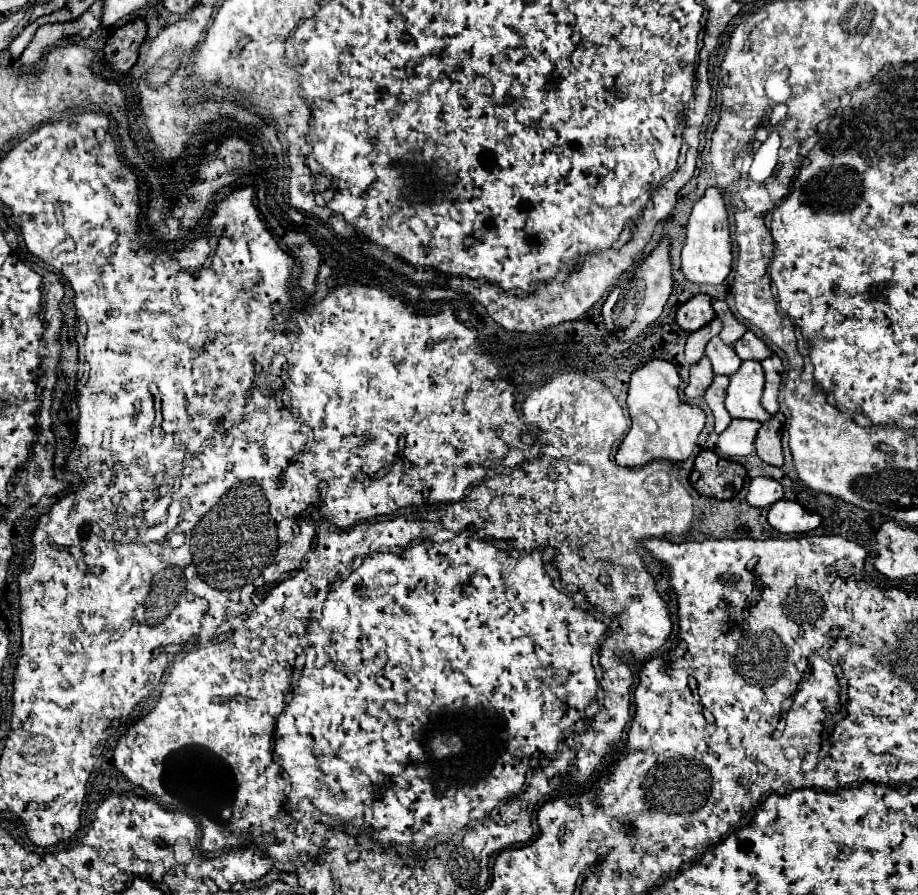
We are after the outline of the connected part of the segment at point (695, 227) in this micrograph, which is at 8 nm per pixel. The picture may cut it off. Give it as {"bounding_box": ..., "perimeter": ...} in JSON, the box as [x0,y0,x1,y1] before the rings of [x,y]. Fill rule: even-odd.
{"bounding_box":[681,188,731,286],"perimeter":[[[709,188],[705,196],[693,206],[687,234],[685,234],[685,246],[681,252],[681,270],[685,278],[693,284],[711,284],[719,286],[731,272],[731,238],[729,238],[729,222],[723,198],[717,188]],[[721,224],[721,228],[717,228]]]}

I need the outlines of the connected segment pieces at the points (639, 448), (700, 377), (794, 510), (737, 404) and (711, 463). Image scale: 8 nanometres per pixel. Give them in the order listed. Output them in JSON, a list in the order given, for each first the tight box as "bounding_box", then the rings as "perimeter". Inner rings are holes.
[{"bounding_box":[615,360,705,468],"perimeter":[[[651,360],[631,374],[627,406],[632,424],[615,456],[619,466],[639,468],[651,460],[683,462],[693,454],[697,438],[705,426],[705,412],[681,402],[677,394],[679,382],[677,368],[665,360]]]},{"bounding_box":[685,356,713,398],"perimeter":[[[703,356],[693,368],[691,368],[691,378],[685,388],[687,398],[703,398],[707,388],[713,382],[713,372],[711,372],[711,362],[707,356]]]},{"bounding_box":[769,500,821,534],"perimeter":[[[779,500],[769,510],[769,524],[781,534],[805,534],[821,524],[821,516],[803,510],[797,502]]]},{"bounding_box":[725,360,771,422],"perimeter":[[[747,360],[741,368],[731,376],[725,406],[733,418],[749,418],[757,422],[765,422],[771,416],[761,406],[761,392],[763,392],[763,368],[761,362]]]},{"bounding_box":[693,450,745,500],"perimeter":[[[701,450],[699,452],[699,456],[695,458],[695,470],[699,472],[699,480],[693,482],[693,488],[699,494],[705,494],[705,496],[711,496],[711,498],[717,498],[717,500],[729,500],[729,498],[737,496],[739,490],[743,488],[745,468],[741,464],[733,462],[733,460],[727,460],[727,458],[717,456],[711,450]]]}]

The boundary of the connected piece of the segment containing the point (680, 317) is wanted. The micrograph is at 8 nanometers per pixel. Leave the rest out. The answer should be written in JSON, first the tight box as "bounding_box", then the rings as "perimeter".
{"bounding_box":[677,296,715,332],"perimeter":[[[693,296],[689,302],[685,302],[679,310],[677,310],[677,324],[685,330],[685,332],[695,332],[697,328],[707,326],[711,320],[715,318],[715,312],[711,308],[711,298],[709,296]]]}

